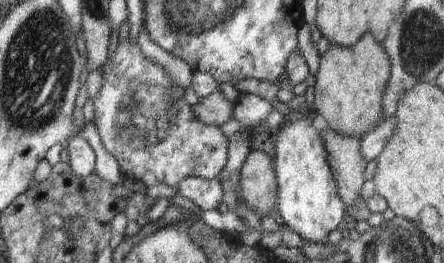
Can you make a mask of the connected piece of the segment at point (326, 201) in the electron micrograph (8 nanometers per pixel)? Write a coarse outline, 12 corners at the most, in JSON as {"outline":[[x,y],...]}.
{"outline":[[313,117],[285,122],[271,146],[277,207],[310,243],[346,207]]}

